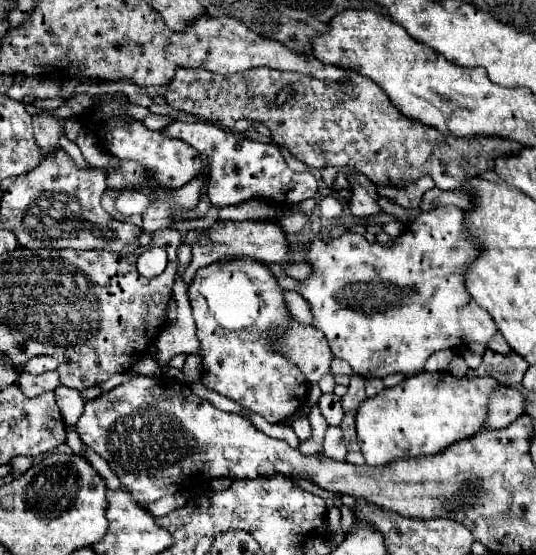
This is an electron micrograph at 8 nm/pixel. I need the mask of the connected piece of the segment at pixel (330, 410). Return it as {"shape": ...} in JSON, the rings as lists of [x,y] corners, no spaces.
{"shape":[[[323,394],[319,398],[319,408],[323,418],[327,420],[329,426],[339,426],[341,418],[343,418],[343,408],[341,408],[341,398],[335,394]]]}

